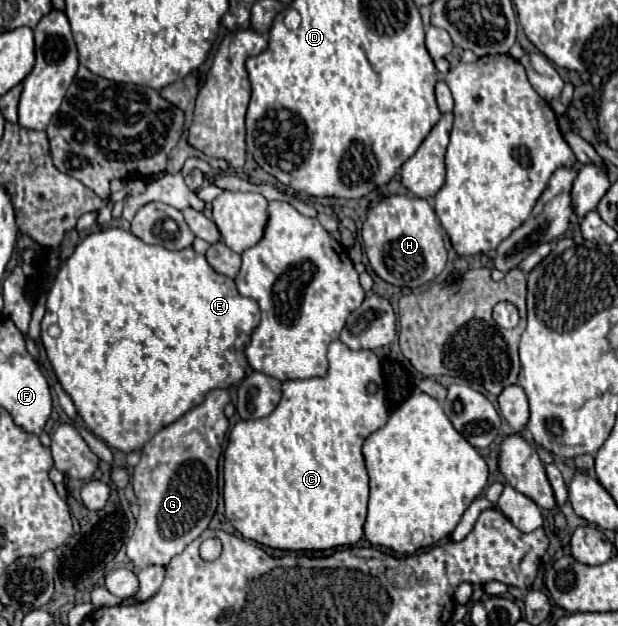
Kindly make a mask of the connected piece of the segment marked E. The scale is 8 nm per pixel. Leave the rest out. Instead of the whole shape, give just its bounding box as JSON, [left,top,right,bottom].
[41,228,259,452]

